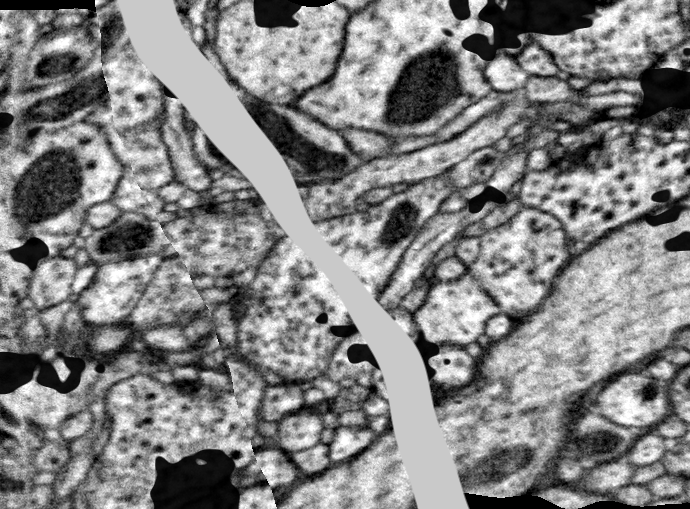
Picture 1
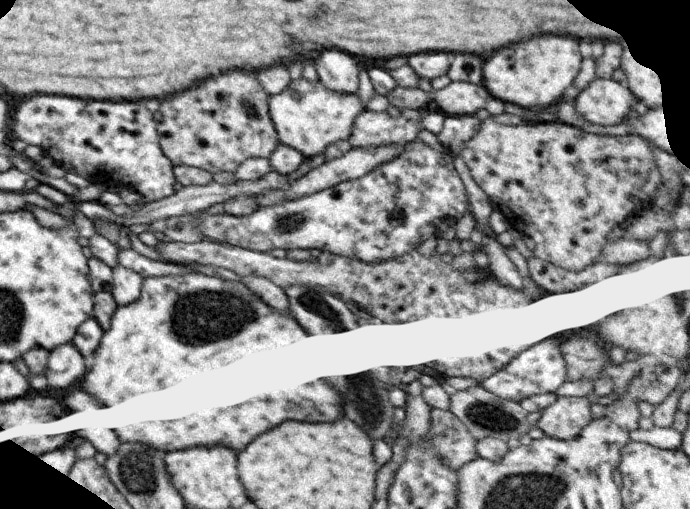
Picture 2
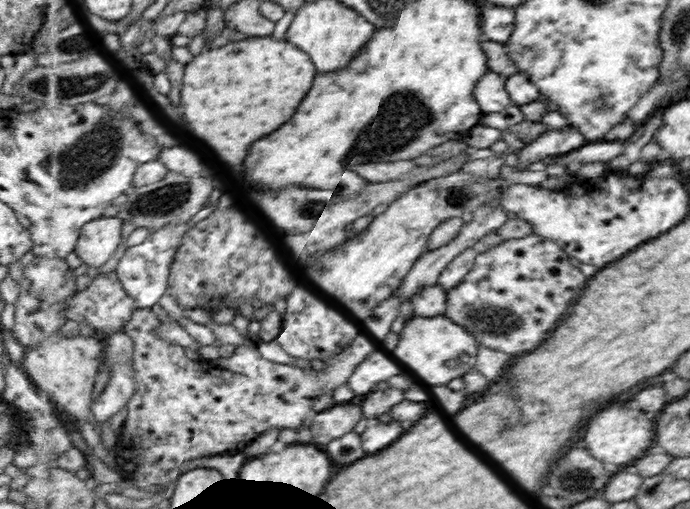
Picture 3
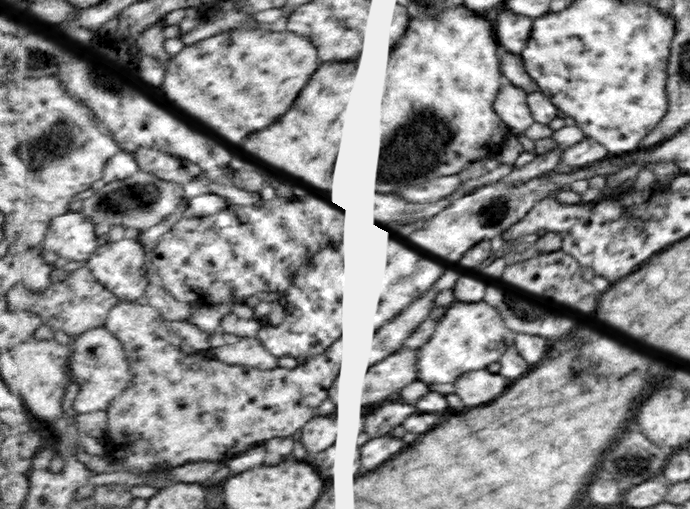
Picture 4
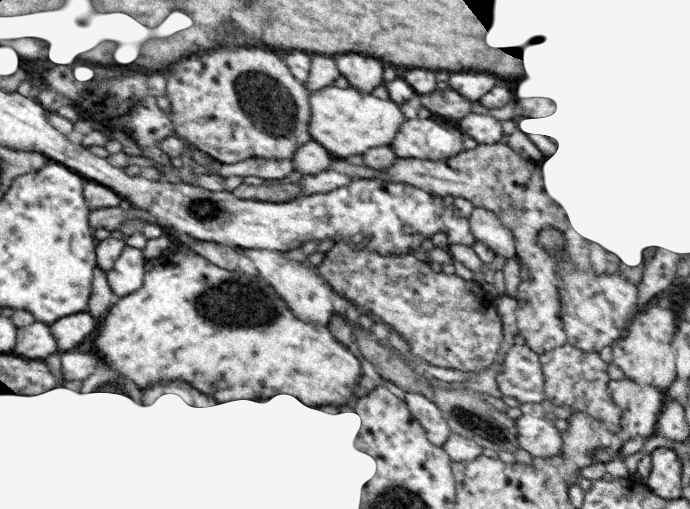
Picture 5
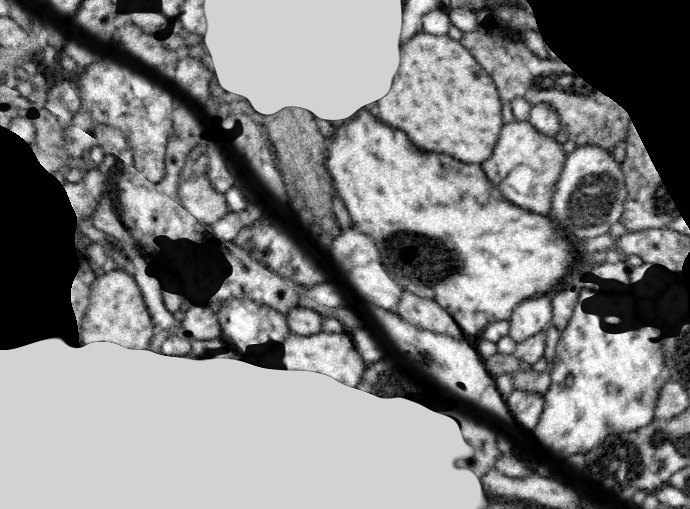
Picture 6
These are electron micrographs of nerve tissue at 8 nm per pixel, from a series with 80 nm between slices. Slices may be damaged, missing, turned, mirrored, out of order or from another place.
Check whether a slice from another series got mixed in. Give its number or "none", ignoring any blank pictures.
none

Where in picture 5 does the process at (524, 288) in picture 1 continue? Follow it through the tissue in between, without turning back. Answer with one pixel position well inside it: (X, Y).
(239, 101)

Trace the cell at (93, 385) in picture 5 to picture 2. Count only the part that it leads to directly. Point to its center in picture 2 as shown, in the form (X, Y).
(135, 468)

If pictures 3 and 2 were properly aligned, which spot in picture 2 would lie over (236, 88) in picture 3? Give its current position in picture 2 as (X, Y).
(319, 484)

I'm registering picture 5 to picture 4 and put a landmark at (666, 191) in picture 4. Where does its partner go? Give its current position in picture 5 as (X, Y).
(68, 111)

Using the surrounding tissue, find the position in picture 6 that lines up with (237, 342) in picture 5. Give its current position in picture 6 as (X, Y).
(444, 221)

